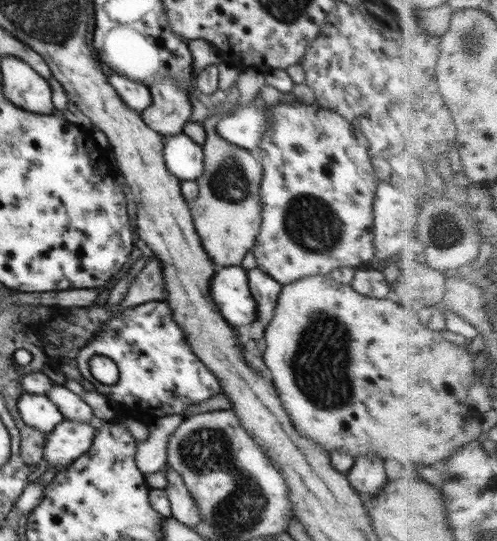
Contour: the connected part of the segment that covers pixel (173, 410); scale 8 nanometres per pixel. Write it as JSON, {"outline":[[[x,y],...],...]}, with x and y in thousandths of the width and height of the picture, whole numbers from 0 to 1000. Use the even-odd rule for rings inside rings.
{"outline":[[[300,556],[231,579],[209,597],[203,612],[191,616],[185,628],[161,645],[153,665],[165,697],[181,704],[197,721],[195,726],[211,730],[217,741],[241,749],[258,769],[270,773],[290,763],[306,763],[312,773],[366,767],[380,750],[447,726],[443,702],[435,701],[431,689],[423,688],[423,680],[414,678],[414,673],[386,651],[374,628],[374,616],[350,591],[348,571],[334,556]],[[189,654],[209,656],[233,671],[237,704],[231,712],[209,712],[181,689],[181,664]]]}

